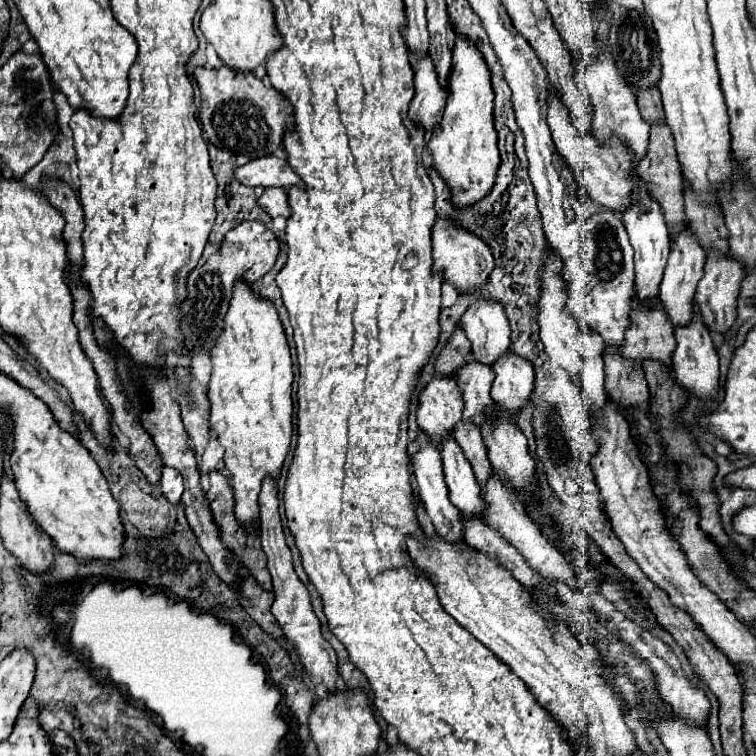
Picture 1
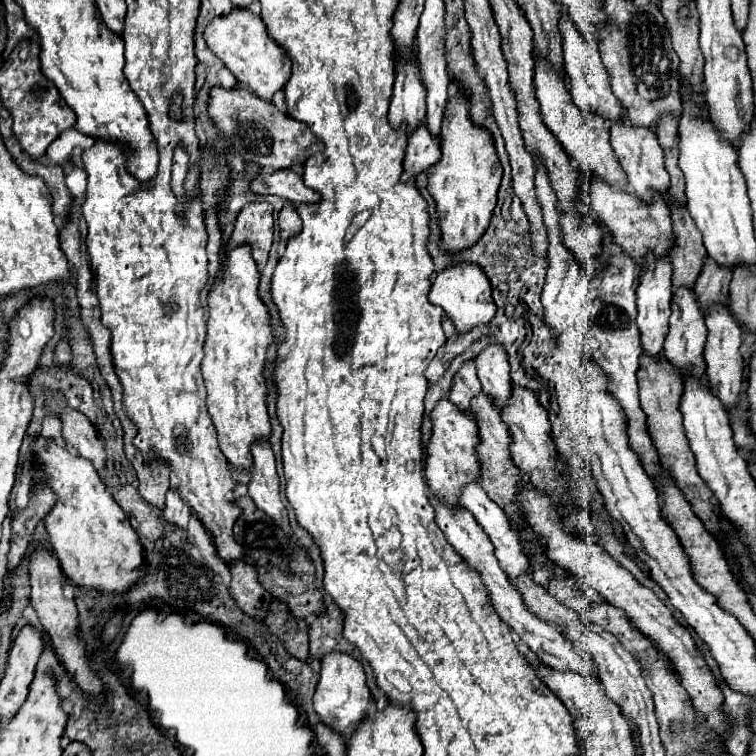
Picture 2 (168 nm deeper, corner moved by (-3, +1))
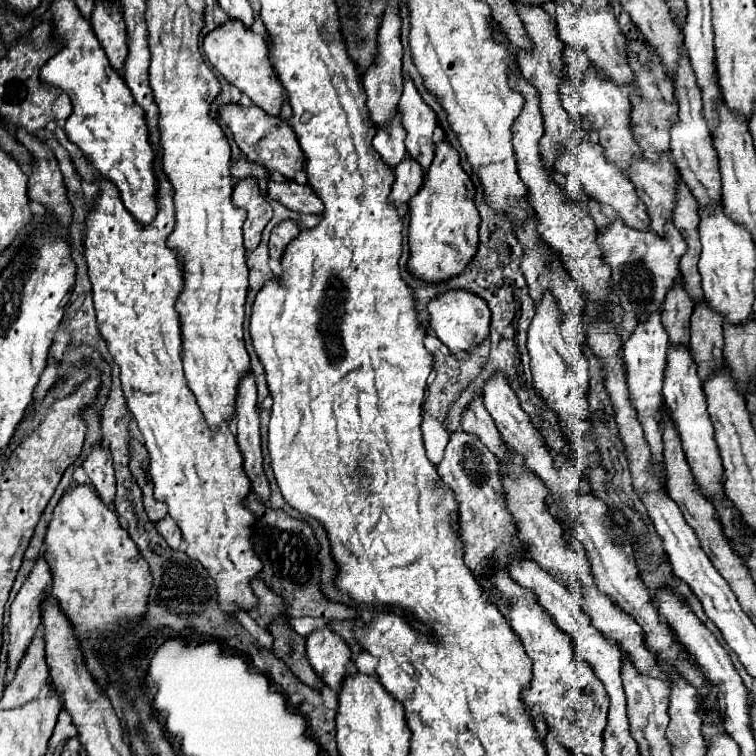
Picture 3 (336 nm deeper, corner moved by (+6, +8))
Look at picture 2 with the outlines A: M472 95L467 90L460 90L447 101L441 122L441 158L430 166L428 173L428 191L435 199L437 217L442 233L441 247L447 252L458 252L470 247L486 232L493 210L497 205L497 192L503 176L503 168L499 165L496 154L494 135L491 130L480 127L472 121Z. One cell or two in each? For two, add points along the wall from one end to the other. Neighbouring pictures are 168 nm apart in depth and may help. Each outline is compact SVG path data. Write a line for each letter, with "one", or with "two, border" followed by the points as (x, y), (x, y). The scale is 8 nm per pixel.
A: one

